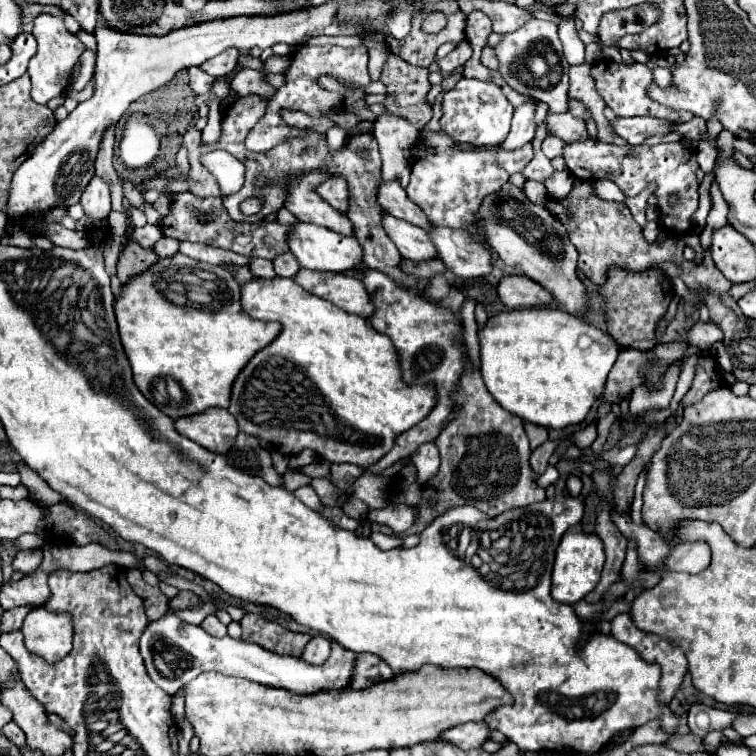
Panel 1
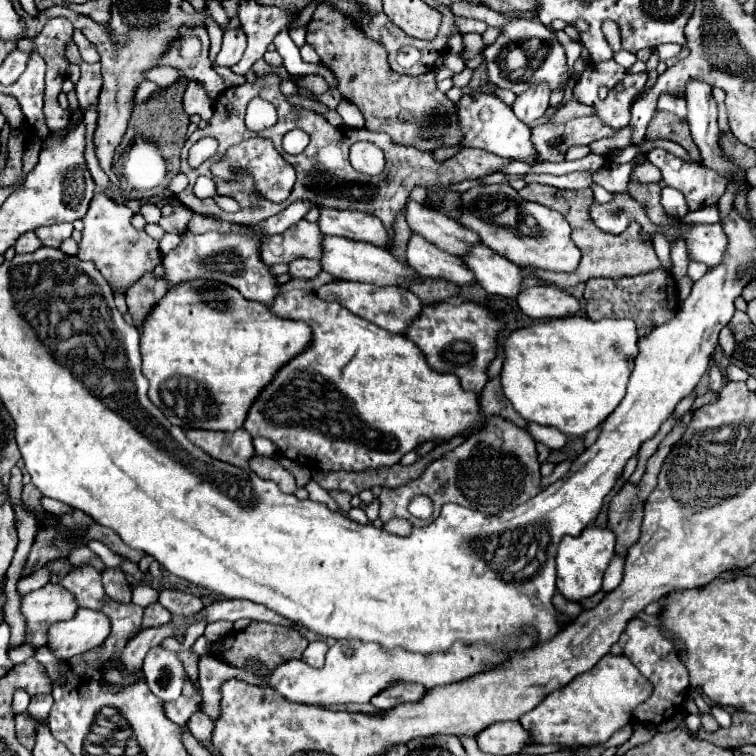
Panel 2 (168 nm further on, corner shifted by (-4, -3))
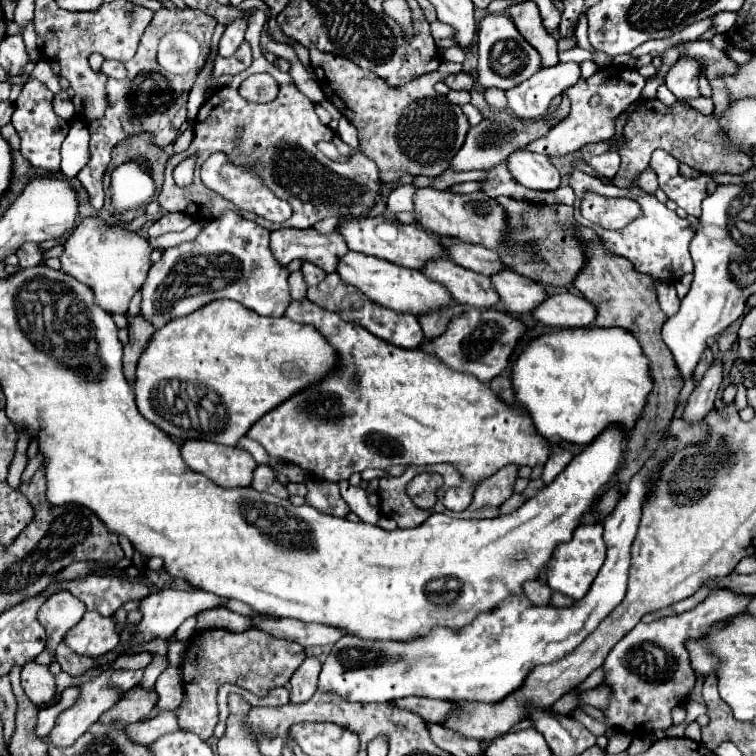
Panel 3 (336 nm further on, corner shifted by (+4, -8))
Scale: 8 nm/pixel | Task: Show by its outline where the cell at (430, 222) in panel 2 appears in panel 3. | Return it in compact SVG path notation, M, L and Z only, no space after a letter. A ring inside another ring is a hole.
M440 237L442 245L448 247L448 259L452 259L454 263L472 269L476 273L488 275L492 277L492 273L500 273L504 269L508 269L508 265L502 263L500 255L492 249L486 249L482 245L470 245L470 243L462 243L458 239L446 239Z

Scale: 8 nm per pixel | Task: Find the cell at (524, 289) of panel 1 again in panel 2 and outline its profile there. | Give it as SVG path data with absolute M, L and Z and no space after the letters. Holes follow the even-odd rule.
M540 284L530 286L522 290L516 298L522 314L530 318L562 318L572 316L580 310L580 302L570 296L568 292L552 286L552 284Z

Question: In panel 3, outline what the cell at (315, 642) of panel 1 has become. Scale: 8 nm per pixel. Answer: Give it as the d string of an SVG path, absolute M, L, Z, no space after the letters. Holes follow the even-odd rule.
M306 657L306 661L300 665L300 669L290 679L290 685L292 685L290 703L300 705L316 693L316 681L318 681L320 669L322 669L322 663L318 659Z

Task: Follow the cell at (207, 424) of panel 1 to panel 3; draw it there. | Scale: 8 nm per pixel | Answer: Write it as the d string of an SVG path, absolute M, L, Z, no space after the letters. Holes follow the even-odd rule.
M186 441L182 457L192 471L204 473L220 487L252 485L256 461L248 451L210 441Z

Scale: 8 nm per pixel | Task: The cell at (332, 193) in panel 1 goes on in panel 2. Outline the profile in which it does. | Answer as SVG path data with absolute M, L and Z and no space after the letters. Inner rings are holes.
M290 204L280 214L262 220L262 224L252 226L248 234L218 234L218 232L206 232L206 234L182 234L182 244L164 256L164 268L166 268L166 280L170 286L176 286L186 280L194 278L208 278L222 284L228 284L236 290L240 290L242 296L248 300L258 300L262 304L270 304L274 296L278 296L276 290L276 278L268 274L268 266L260 260L260 236L262 234L282 234L292 224L304 218L308 210L312 210L316 204Z

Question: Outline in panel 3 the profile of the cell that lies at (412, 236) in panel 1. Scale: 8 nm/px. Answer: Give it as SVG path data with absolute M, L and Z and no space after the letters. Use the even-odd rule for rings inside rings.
M448 257L428 261L422 273L432 281L442 283L458 303L478 307L478 309L492 309L500 303L500 297L490 277L464 269L454 261L450 261Z

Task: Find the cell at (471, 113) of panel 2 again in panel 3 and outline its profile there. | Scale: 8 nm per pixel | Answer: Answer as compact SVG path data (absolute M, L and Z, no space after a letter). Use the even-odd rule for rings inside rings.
M518 149L508 157L508 169L520 185L534 191L556 191L562 183L560 171L548 157L524 149Z

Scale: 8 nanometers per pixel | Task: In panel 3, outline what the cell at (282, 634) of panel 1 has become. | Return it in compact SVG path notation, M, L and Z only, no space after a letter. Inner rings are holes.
M206 629L190 639L186 657L180 663L184 701L176 709L180 729L196 733L200 739L210 739L218 723L218 703L216 693L220 685L234 683L250 693L264 697L274 687L282 687L290 681L292 673L304 661L304 647L294 641L276 639L260 629L248 629L242 633L232 633L228 629Z

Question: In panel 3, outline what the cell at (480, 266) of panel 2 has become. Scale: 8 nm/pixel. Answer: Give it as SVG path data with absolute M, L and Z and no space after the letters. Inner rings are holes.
M504 271L504 273L498 273L492 277L492 283L502 299L502 305L510 311L510 313L532 313L532 309L536 309L546 297L546 289L528 279L528 277L522 277L514 271Z

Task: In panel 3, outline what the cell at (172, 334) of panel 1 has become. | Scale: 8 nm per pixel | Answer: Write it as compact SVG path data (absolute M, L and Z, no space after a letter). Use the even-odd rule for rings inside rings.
M220 299L170 321L154 333L136 369L136 405L148 421L168 435L184 441L204 439L232 447L268 409L276 409L276 405L292 397L292 393L308 389L312 381L320 381L320 377L334 367L336 349L332 349L312 325L288 321L288 317L260 317L232 299Z

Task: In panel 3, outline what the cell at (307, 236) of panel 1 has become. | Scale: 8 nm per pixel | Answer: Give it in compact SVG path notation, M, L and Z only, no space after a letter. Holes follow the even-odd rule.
M348 251L340 263L338 263L338 275L342 277L344 283L358 287L364 295L368 295L374 303L388 307L392 311L400 313L410 313L410 315L420 315L420 313L432 313L436 309L442 309L444 305L450 305L454 299L448 291L442 289L440 283L432 283L424 273L406 269L400 265L394 265L384 259L376 259L364 253L354 253Z

